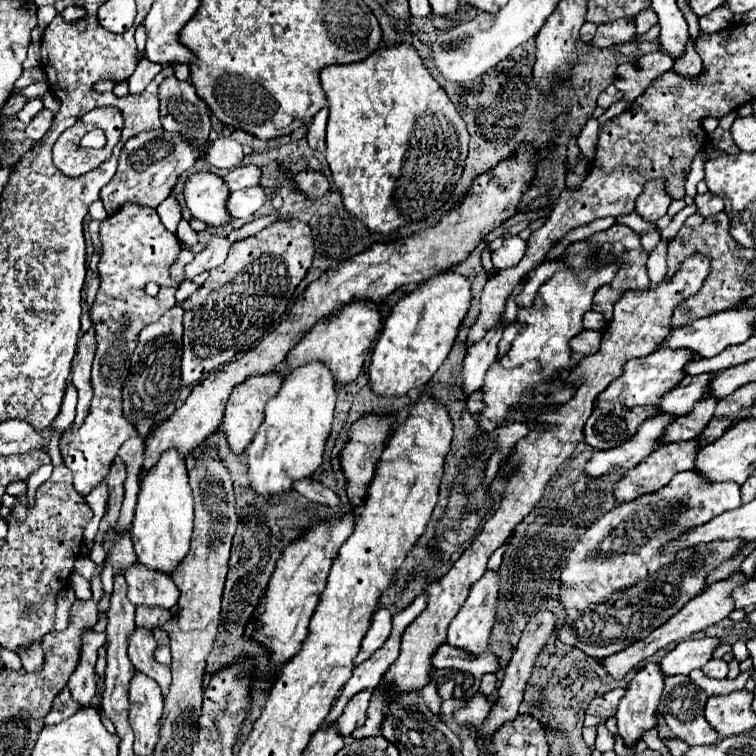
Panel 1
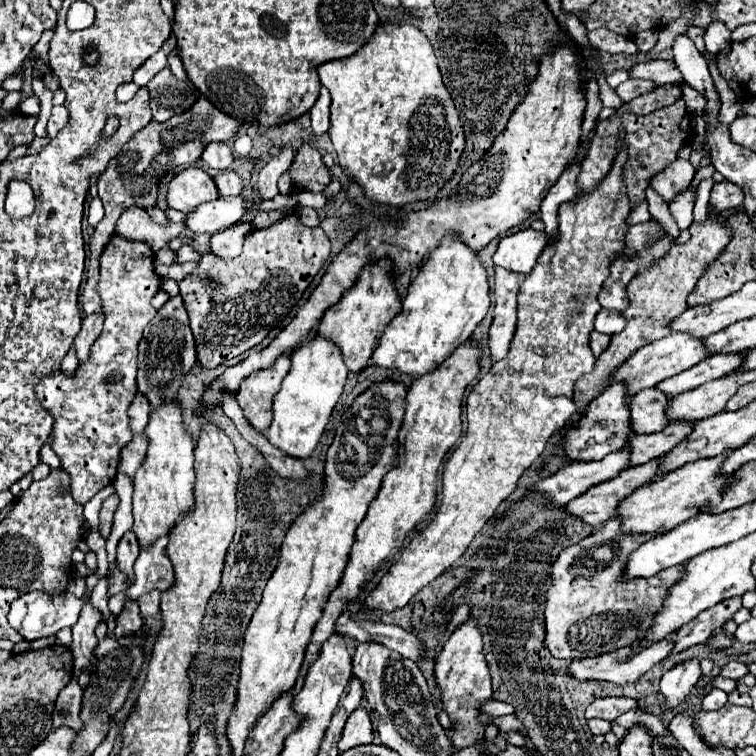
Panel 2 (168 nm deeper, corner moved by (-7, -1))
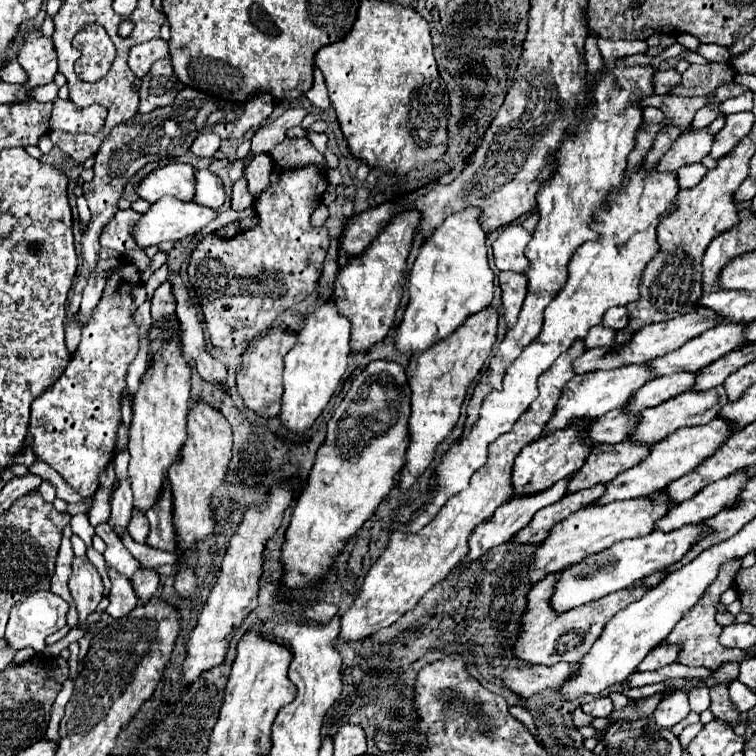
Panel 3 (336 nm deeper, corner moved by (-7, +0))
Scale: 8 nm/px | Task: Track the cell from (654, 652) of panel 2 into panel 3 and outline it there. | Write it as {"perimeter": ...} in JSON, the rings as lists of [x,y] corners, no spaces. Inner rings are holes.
{"perimeter":[[[557,662],[553,666],[523,666],[507,668],[501,674],[501,682],[517,696],[529,698],[545,688],[559,688],[575,672],[575,664]]]}

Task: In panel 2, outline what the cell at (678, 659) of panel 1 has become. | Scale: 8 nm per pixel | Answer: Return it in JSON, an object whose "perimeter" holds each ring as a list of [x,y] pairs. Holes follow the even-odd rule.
{"perimeter":[[[699,659],[683,661],[683,665],[671,667],[663,677],[661,677],[661,693],[665,695],[665,707],[675,709],[683,705],[685,697],[693,689],[693,685],[701,679],[701,663]]]}

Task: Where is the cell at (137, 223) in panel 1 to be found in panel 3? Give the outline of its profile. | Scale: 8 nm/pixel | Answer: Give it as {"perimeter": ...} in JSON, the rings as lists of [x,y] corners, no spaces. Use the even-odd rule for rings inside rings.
{"perimeter":[[[123,258],[109,276],[91,320],[83,326],[81,342],[65,372],[31,406],[29,434],[33,436],[37,460],[47,462],[83,498],[95,494],[99,472],[115,458],[115,438],[121,422],[119,396],[127,386],[127,368],[139,350],[139,328],[131,318],[137,310],[131,292],[137,286],[141,286],[139,270]]]}

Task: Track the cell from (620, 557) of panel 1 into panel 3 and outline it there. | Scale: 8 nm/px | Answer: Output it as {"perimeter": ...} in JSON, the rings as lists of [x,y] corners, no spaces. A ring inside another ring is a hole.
{"perimeter":[[[547,576],[547,580],[541,580],[539,584],[535,584],[529,594],[527,594],[527,608],[521,616],[521,628],[519,628],[519,638],[517,642],[511,646],[513,656],[517,656],[519,660],[525,660],[529,664],[539,664],[539,666],[551,666],[555,662],[577,662],[583,658],[583,654],[591,648],[593,640],[599,638],[603,626],[607,624],[607,620],[611,620],[611,616],[615,616],[615,612],[623,610],[627,604],[639,600],[647,590],[645,588],[625,588],[619,590],[611,596],[605,596],[603,600],[593,600],[591,604],[573,608],[561,616],[555,616],[555,612],[551,612],[549,606],[549,596],[553,592],[553,584],[555,584],[557,576]]]}

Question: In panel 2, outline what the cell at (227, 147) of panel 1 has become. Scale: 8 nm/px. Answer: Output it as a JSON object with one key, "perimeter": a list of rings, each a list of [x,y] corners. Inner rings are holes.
{"perimeter":[[[211,143],[207,145],[207,149],[203,151],[201,159],[215,171],[225,171],[227,167],[233,165],[235,155],[231,151],[231,147],[227,147],[225,143]]]}

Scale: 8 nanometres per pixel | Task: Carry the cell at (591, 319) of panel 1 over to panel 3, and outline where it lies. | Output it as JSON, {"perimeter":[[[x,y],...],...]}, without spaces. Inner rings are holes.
{"perimeter":[[[619,306],[619,308],[611,308],[607,310],[607,314],[603,316],[603,326],[609,326],[613,330],[625,328],[629,324],[629,316],[627,316],[627,308]]]}

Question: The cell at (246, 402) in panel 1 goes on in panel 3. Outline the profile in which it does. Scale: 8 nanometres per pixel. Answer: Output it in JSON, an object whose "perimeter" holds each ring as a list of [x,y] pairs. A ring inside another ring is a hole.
{"perimeter":[[[273,326],[265,336],[251,340],[247,350],[241,354],[241,368],[237,372],[237,390],[245,400],[245,406],[261,416],[277,416],[281,412],[281,394],[283,394],[283,356],[293,348],[295,334],[285,326]]]}

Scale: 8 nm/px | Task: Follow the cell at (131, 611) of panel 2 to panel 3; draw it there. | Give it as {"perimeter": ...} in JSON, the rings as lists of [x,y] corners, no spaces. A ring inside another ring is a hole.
{"perimeter":[[[105,566],[109,580],[111,580],[111,592],[109,592],[109,606],[105,608],[105,612],[111,618],[121,618],[127,612],[131,612],[139,598],[135,596],[135,590],[131,588],[131,580],[119,572],[115,572],[115,568]]]}

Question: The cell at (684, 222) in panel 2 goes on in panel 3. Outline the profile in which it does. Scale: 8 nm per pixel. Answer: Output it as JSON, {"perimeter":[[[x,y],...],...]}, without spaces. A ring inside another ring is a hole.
{"perimeter":[[[701,162],[681,166],[681,168],[677,170],[679,186],[681,186],[681,188],[691,188],[691,186],[699,184],[699,180],[701,180],[705,174],[707,174],[707,168],[705,168]]]}

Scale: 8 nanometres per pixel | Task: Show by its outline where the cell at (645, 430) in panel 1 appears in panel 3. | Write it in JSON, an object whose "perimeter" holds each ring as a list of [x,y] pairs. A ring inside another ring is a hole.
{"perimeter":[[[563,478],[563,480],[559,480],[555,486],[551,486],[549,490],[543,490],[543,492],[533,494],[533,496],[511,498],[511,500],[507,500],[505,504],[501,504],[501,506],[495,510],[495,514],[491,516],[491,520],[485,520],[483,526],[479,524],[479,526],[475,528],[475,532],[473,532],[473,536],[471,536],[471,546],[469,546],[467,558],[461,560],[461,566],[467,566],[467,564],[479,560],[479,556],[483,556],[487,550],[491,550],[491,548],[495,548],[495,546],[499,546],[499,544],[511,540],[511,536],[513,536],[515,532],[519,532],[521,528],[525,528],[525,526],[531,522],[531,516],[533,516],[539,508],[545,508],[545,506],[549,506],[549,504],[555,504],[555,500],[561,500],[561,498],[565,496],[567,484],[569,484],[569,480]]]}

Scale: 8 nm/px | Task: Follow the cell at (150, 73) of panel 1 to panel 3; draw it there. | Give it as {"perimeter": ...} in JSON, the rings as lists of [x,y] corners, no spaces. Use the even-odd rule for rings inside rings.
{"perimeter":[[[155,38],[143,44],[137,44],[129,52],[129,68],[135,72],[137,78],[145,76],[151,68],[151,64],[159,58],[167,56],[167,42],[163,38]]]}

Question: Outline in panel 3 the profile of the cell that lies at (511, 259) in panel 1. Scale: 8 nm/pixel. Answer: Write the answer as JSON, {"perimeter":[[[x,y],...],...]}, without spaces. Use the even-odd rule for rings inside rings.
{"perimeter":[[[511,224],[501,232],[501,236],[493,242],[493,258],[499,270],[511,272],[525,272],[529,262],[523,254],[525,246],[529,244],[531,234],[521,224]]]}

